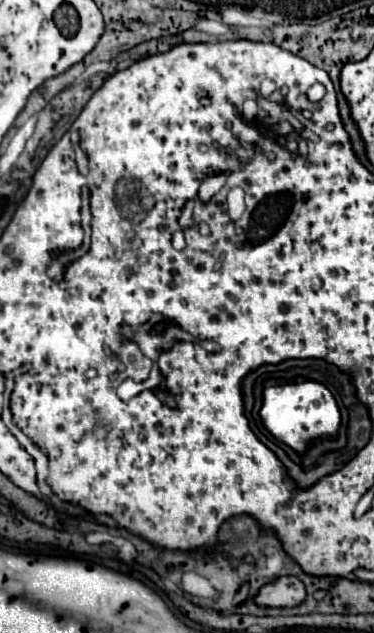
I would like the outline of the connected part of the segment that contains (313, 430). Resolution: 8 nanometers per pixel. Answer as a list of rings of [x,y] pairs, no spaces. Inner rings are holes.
[[[269,380],[265,384],[263,392],[263,408],[261,408],[261,418],[265,428],[285,444],[289,444],[293,450],[303,452],[307,448],[307,442],[319,436],[335,436],[339,430],[341,414],[335,404],[335,398],[331,392],[317,382],[305,382],[297,380],[295,384],[285,384],[285,382],[275,382]]]

